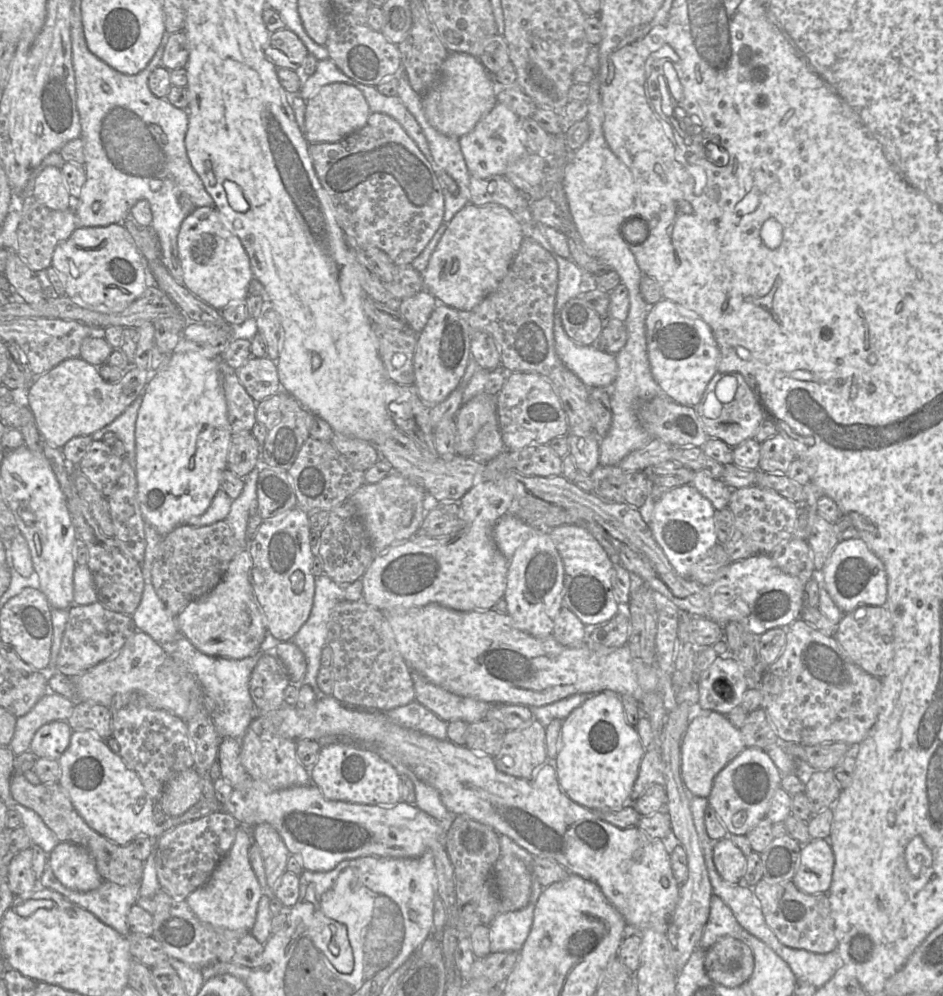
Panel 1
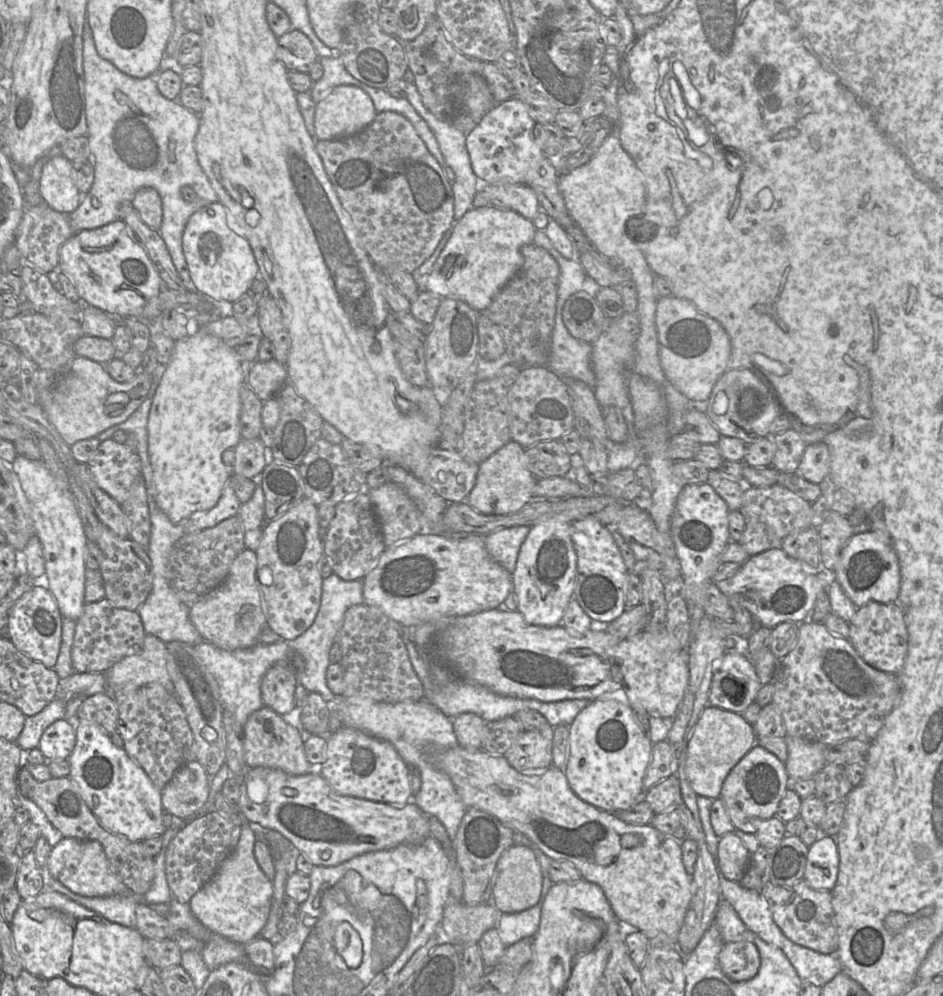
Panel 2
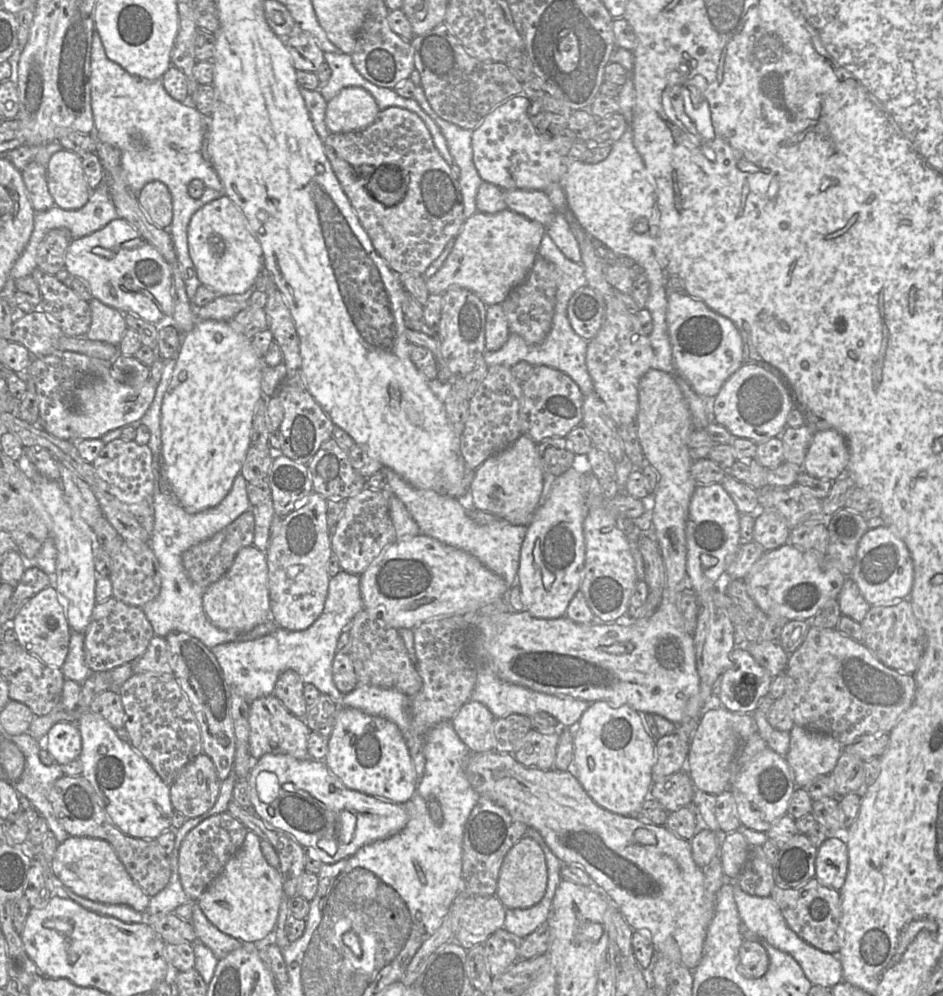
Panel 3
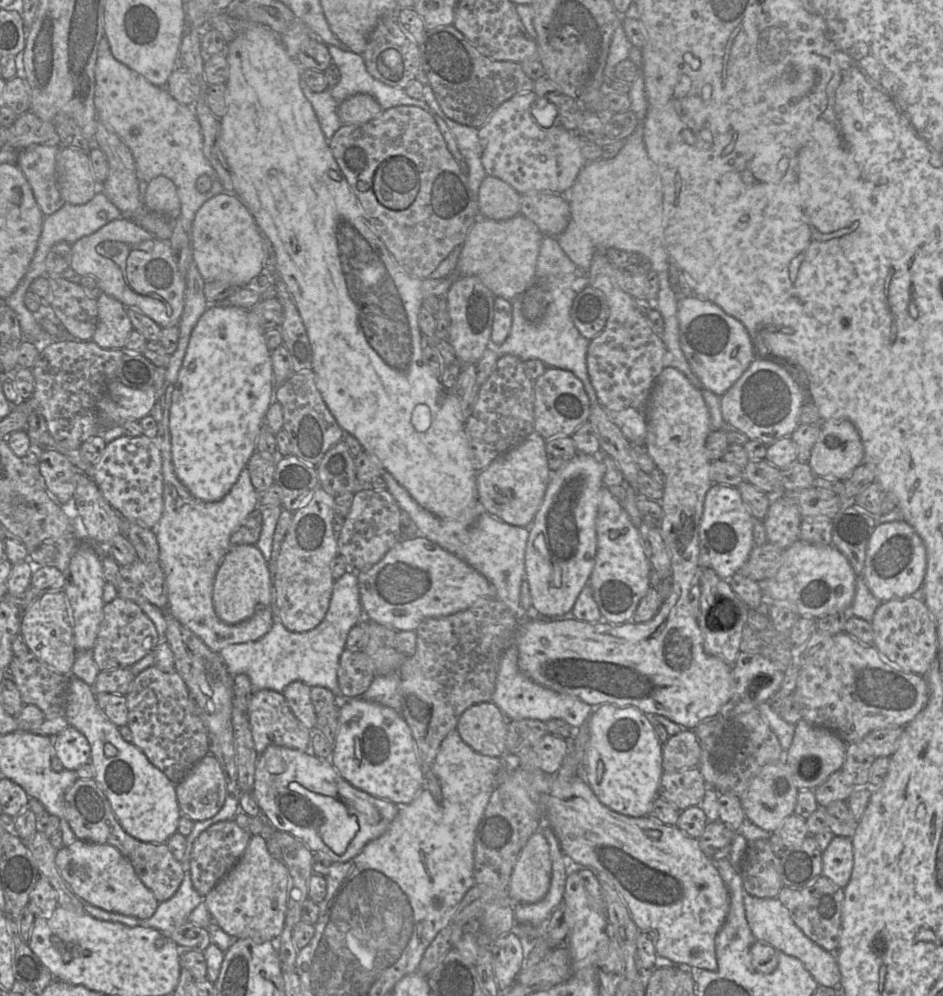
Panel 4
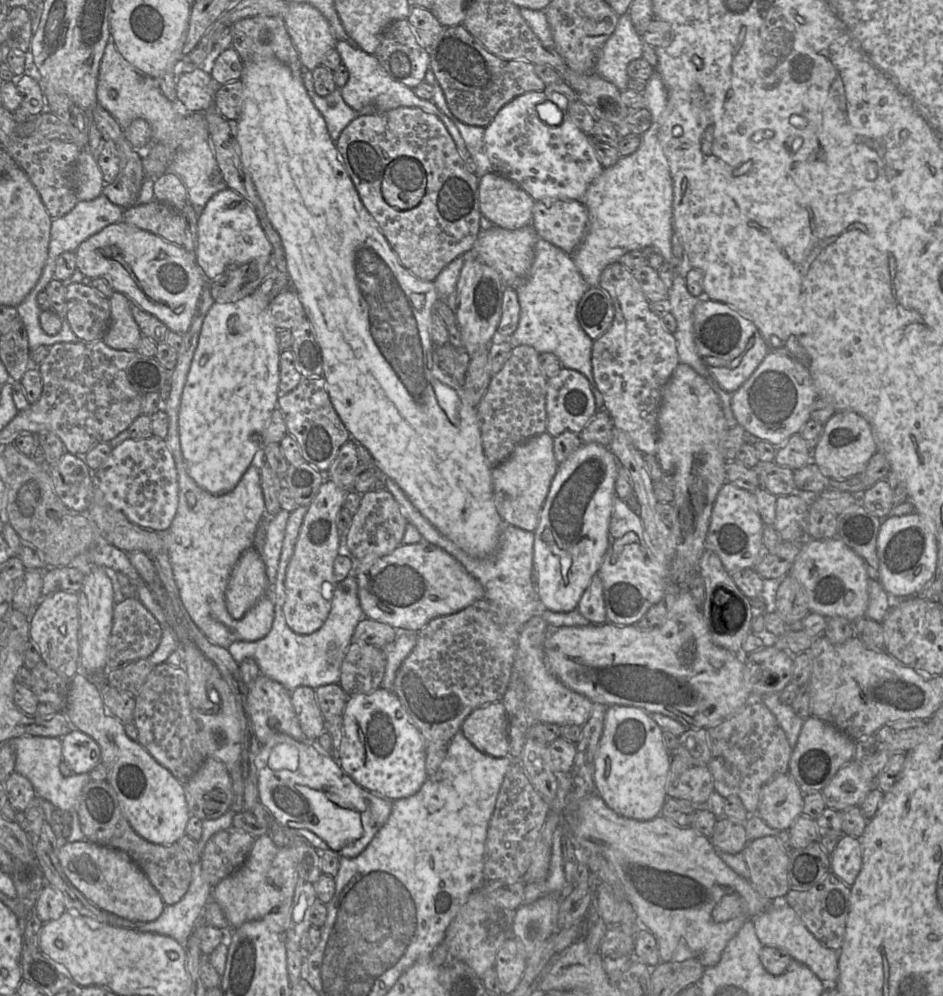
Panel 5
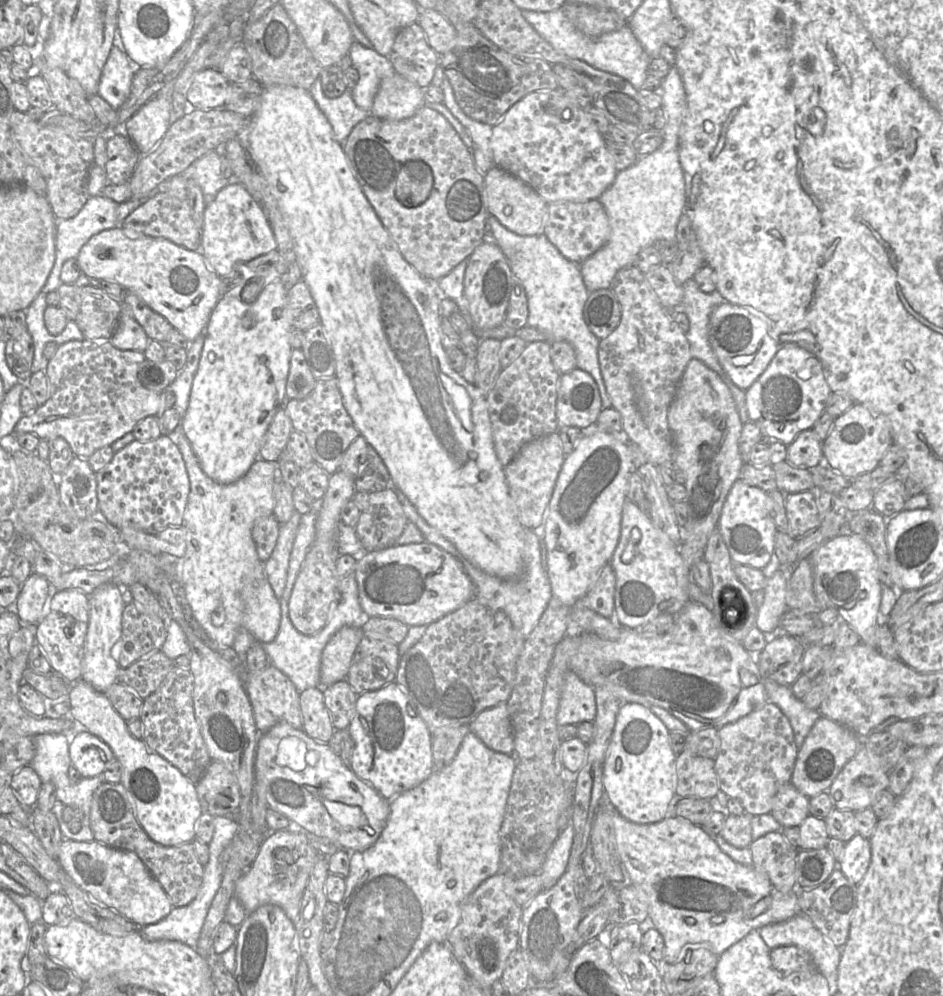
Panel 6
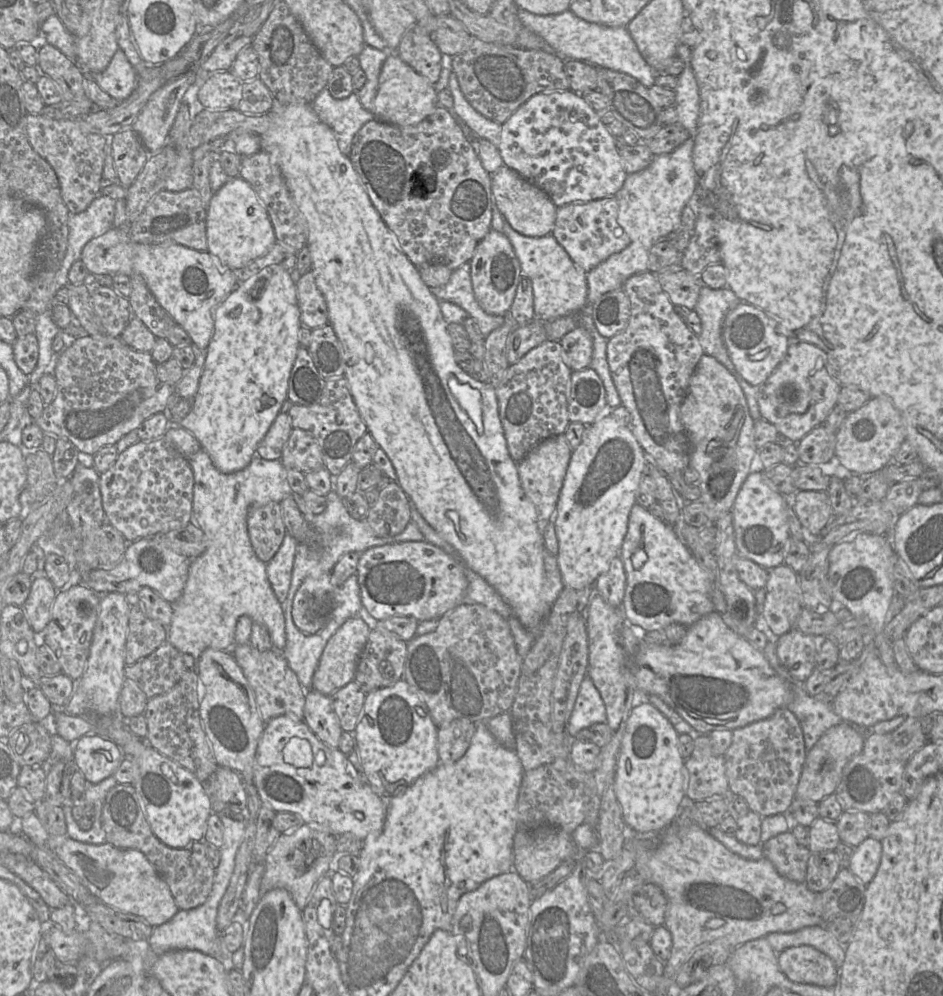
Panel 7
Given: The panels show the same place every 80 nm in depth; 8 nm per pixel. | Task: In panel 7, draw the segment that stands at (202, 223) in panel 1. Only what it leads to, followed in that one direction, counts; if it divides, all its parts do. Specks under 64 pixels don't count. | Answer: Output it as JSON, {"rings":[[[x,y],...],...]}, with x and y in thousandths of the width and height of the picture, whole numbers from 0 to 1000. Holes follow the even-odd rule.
{"rings":[[[244,178],[226,194],[218,216],[220,252],[245,271],[259,269],[282,254],[293,238],[284,214],[268,189],[257,178]]]}

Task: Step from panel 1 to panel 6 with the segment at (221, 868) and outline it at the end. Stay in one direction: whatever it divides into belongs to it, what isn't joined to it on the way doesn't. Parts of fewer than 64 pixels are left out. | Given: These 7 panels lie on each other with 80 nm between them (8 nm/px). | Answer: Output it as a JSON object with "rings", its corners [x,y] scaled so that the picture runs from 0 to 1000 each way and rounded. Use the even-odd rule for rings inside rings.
{"rings":[[[310,827],[303,833],[284,836],[279,842],[268,866],[249,889],[249,901],[263,918],[281,908],[291,908],[299,912],[309,925],[313,923],[330,873],[339,859],[324,836],[320,830]]]}

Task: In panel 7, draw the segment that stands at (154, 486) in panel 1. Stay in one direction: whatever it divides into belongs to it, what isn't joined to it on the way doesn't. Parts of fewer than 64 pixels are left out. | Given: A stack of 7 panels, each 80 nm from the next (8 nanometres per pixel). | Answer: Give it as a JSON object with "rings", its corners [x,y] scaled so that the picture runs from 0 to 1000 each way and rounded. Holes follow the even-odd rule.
{"rings":[[[286,266],[280,270],[276,270],[273,274],[265,277],[261,283],[253,284],[227,312],[227,333],[218,349],[216,369],[211,382],[210,391],[205,399],[205,408],[203,413],[191,423],[191,427],[209,440],[214,452],[222,457],[227,468],[235,475],[243,476],[257,472],[263,468],[269,458],[273,458],[271,451],[275,445],[294,416],[298,413],[300,404],[304,401],[305,382],[315,351],[318,348],[316,332],[319,329],[314,284],[310,282],[306,272],[296,266]]]}

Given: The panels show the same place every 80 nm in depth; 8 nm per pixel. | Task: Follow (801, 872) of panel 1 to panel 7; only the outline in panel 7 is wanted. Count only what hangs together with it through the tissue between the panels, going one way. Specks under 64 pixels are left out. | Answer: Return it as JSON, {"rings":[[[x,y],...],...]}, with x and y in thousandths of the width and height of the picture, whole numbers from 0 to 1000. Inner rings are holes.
{"rings":[[[920,840],[906,851],[899,872],[915,888],[919,889],[931,873],[934,859],[934,844]]]}

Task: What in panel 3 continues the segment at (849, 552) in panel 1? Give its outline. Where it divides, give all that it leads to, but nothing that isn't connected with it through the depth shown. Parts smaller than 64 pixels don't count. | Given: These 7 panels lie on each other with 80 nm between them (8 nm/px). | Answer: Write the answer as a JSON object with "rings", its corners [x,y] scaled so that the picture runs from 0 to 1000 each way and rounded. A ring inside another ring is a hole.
{"rings":[[[943,528],[923,531],[911,544],[907,567],[898,580],[909,586],[923,607],[948,600],[964,601],[969,585],[969,568],[965,553]]]}

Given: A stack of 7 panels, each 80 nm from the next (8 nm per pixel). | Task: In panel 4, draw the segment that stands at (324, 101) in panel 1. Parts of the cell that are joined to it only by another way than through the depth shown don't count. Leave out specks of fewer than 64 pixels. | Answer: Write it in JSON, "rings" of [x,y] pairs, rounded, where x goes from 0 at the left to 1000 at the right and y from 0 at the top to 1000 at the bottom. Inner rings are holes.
{"rings":[[[379,93],[358,104],[357,115],[363,126],[386,124],[400,117],[405,110],[393,95]]]}

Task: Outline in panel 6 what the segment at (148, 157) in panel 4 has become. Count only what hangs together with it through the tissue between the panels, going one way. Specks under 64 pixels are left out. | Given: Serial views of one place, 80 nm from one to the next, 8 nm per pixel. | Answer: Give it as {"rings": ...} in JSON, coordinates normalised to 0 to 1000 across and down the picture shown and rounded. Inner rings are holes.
{"rings":[[[119,46],[106,76],[103,93],[120,109],[124,110],[136,98],[145,67],[130,51]],[[229,152],[209,159],[191,176],[209,184],[218,205],[226,202],[229,195],[242,185],[242,179],[240,181],[233,174],[233,157]]]}

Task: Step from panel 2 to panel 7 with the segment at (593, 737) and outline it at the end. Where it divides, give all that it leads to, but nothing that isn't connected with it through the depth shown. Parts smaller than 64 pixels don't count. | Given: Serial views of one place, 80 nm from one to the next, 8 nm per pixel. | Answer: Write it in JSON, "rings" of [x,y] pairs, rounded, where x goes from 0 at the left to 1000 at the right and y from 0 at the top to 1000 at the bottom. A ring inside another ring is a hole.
{"rings":[[[690,706],[671,710],[654,762],[651,793],[662,826],[678,838],[697,838],[710,829],[727,799],[729,773],[720,757],[719,735]]]}

